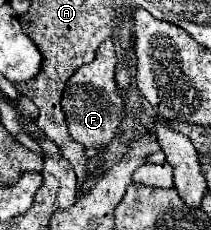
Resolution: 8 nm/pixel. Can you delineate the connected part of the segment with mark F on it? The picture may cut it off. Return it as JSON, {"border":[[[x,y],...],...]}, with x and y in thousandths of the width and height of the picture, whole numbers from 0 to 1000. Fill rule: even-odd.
{"border":[[[512,170],[464,204],[455,257],[379,291],[313,361],[313,387],[294,413],[294,474],[313,500],[322,570],[341,604],[389,622],[398,639],[512,630],[550,596],[569,535],[597,509],[588,422],[550,396],[550,352],[540,352],[550,274],[559,274],[550,213],[540,213],[540,187]]]}

